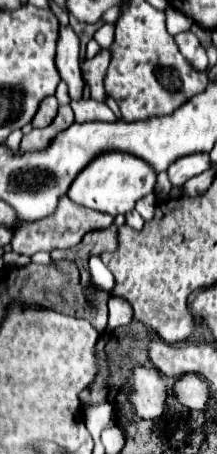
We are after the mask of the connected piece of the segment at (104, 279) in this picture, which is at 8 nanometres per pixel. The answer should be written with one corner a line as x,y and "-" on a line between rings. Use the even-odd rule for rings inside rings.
90,257
90,281
92,285
104,289
104,291
112,291
114,285
116,285
116,279
114,275
102,265
102,261
98,257

